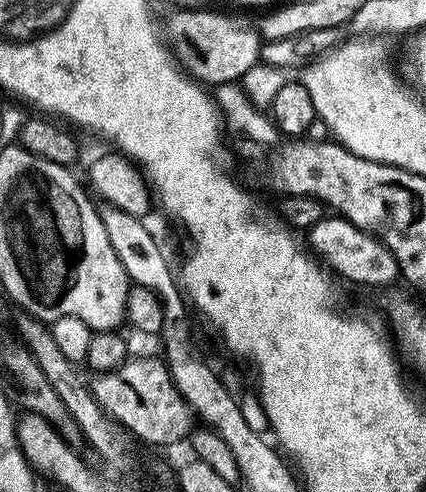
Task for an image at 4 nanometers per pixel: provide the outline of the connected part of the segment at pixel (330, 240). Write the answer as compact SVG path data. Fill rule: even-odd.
M326 216L320 218L315 225L307 231L307 246L310 251L338 279L346 278L357 286L389 286L398 281L401 269L387 244L383 244L373 234L367 233L363 228L351 224L340 216Z

